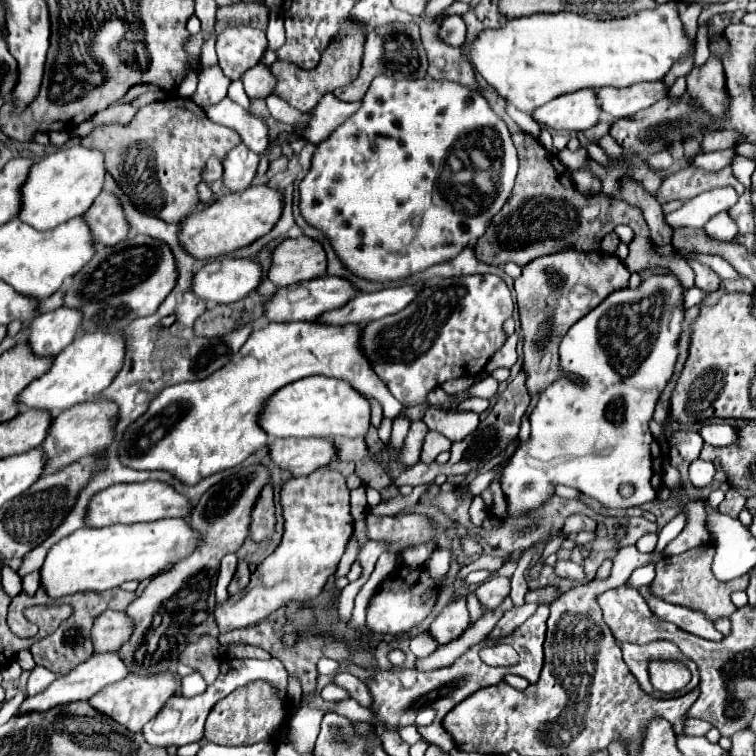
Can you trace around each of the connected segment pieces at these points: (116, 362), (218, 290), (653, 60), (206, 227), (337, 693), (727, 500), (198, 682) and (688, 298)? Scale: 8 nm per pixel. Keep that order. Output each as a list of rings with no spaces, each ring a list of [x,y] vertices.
[[[80,333],[76,339],[54,359],[52,369],[40,379],[32,381],[26,391],[22,391],[20,401],[32,409],[48,409],[54,415],[66,411],[84,401],[92,401],[102,393],[114,375],[122,369],[122,359],[126,355],[126,335],[124,333]]]
[[[214,259],[194,275],[192,291],[212,303],[232,303],[256,291],[262,281],[262,265],[254,259]]]
[[[676,1],[656,5],[654,9],[644,9],[634,15],[610,21],[590,21],[570,11],[560,13],[538,13],[530,17],[510,19],[500,29],[486,29],[470,45],[462,45],[464,57],[468,57],[478,73],[498,91],[498,95],[514,103],[520,111],[532,115],[536,107],[542,107],[558,95],[572,93],[584,87],[628,87],[644,81],[662,81],[670,67],[692,51],[692,43],[686,37],[684,25],[678,17]]]
[[[252,185],[242,195],[230,193],[210,203],[202,211],[190,215],[180,223],[180,241],[184,251],[196,259],[210,259],[218,255],[228,255],[240,247],[254,243],[272,231],[278,223],[284,207],[284,193],[270,185]]]
[[[330,683],[330,685],[326,685],[324,689],[322,689],[322,699],[324,701],[342,701],[342,699],[348,699],[350,695],[348,695],[348,691],[346,689],[342,689],[342,687],[338,687],[338,685],[334,685],[334,683]]]
[[[728,490],[725,493],[724,500],[718,509],[721,513],[738,518],[740,512],[745,509],[746,498],[734,490]]]
[[[194,672],[192,675],[188,675],[188,677],[182,677],[180,689],[182,689],[182,695],[192,697],[192,695],[198,695],[198,693],[206,691],[206,683],[204,683],[202,675],[198,675],[198,672]]]
[[[696,286],[692,287],[684,295],[684,308],[687,310],[699,304],[705,297],[706,294],[702,289]]]

